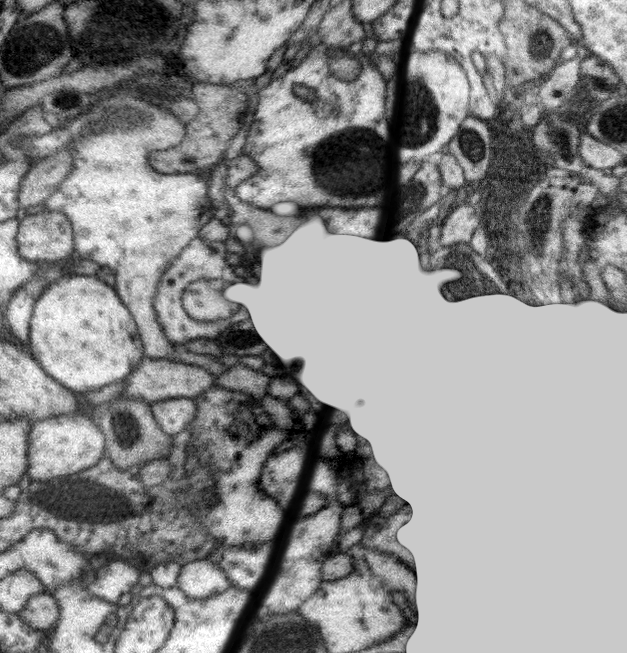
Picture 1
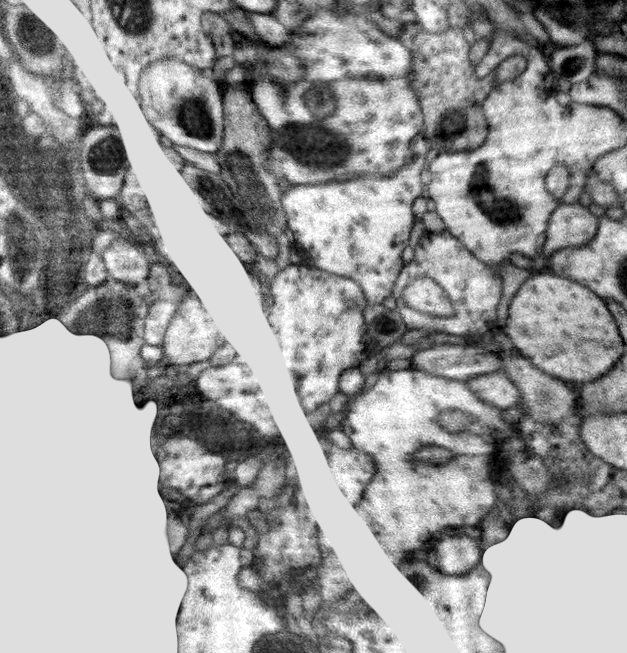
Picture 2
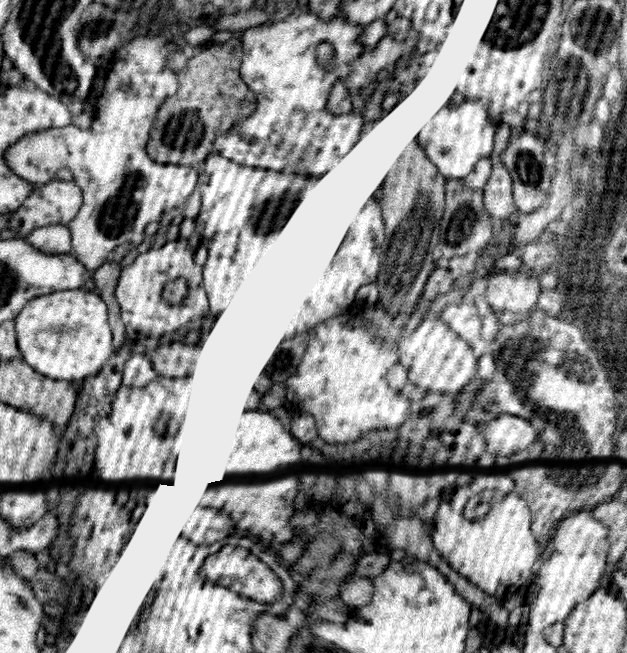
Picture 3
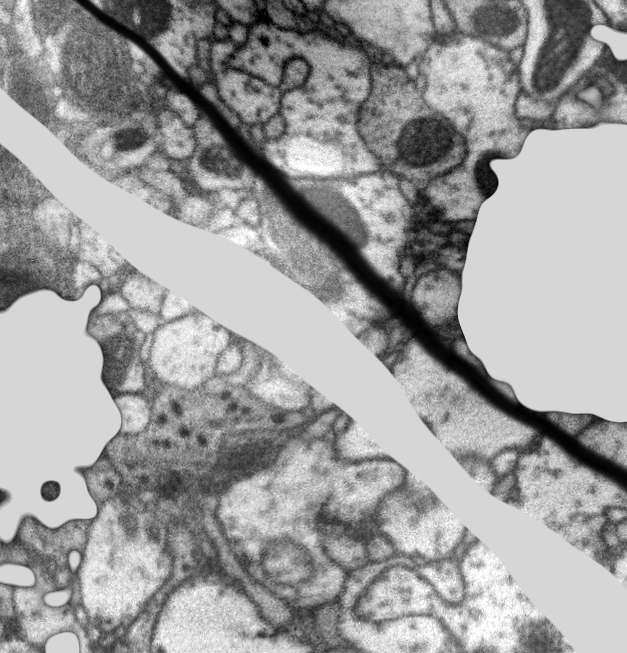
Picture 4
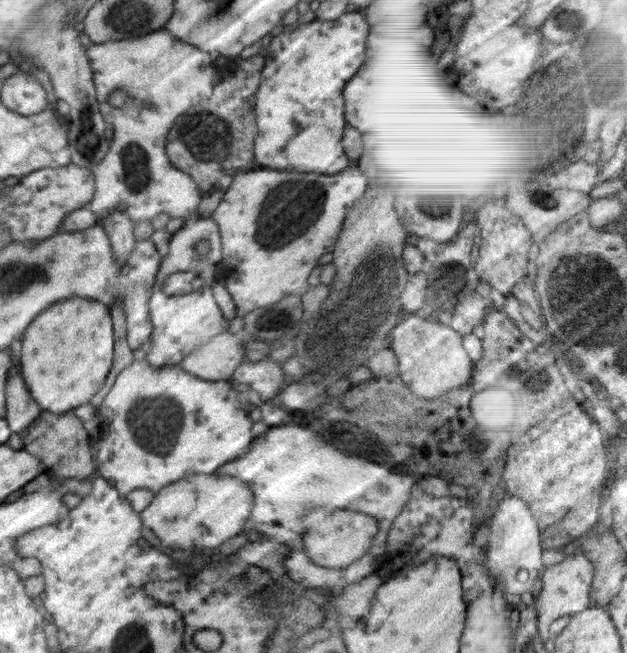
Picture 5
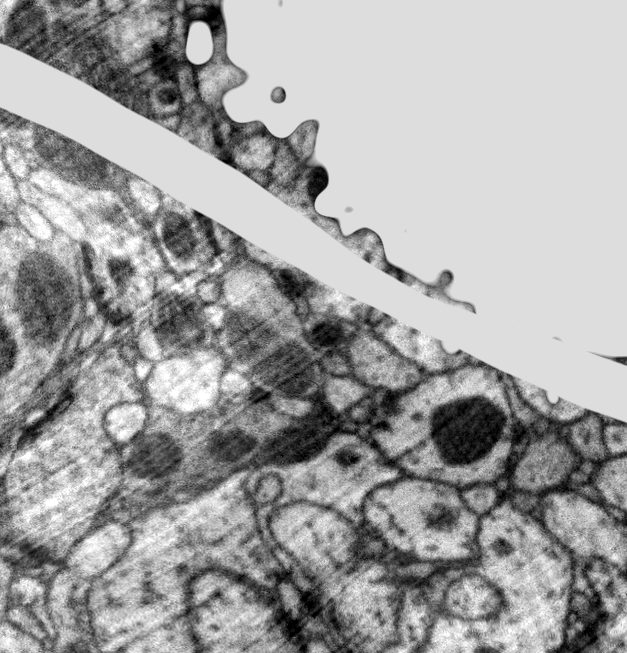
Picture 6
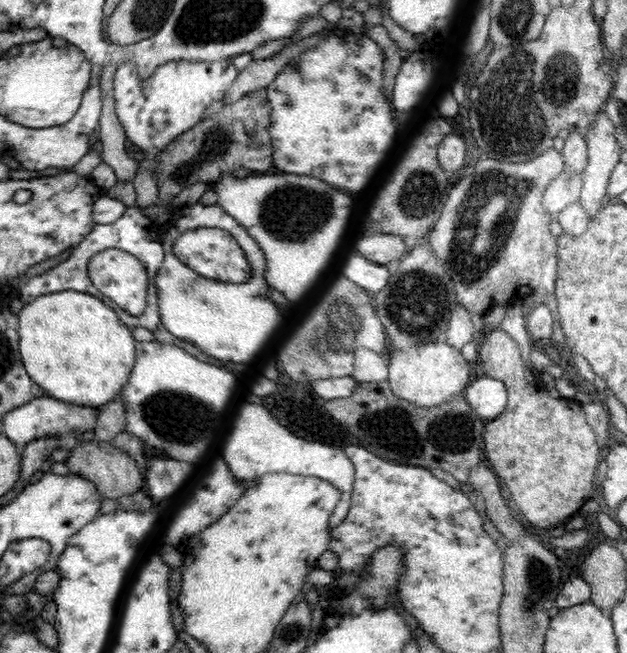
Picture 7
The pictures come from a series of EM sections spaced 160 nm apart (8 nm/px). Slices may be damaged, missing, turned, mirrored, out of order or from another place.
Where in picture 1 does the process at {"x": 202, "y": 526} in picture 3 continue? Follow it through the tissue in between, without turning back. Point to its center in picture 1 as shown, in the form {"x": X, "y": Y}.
{"x": 200, "y": 579}

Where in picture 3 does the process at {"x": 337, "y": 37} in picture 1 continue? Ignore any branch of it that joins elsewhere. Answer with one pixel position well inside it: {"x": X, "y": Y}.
{"x": 327, "y": 0}

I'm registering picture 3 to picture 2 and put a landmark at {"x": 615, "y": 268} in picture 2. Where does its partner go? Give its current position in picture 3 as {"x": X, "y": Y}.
{"x": 5, "y": 276}

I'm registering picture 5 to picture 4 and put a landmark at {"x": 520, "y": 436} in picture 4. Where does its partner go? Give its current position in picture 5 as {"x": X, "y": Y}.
{"x": 130, "y": 485}

